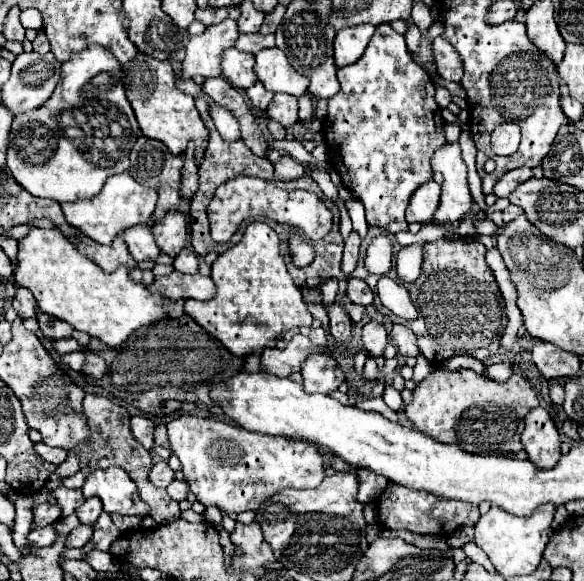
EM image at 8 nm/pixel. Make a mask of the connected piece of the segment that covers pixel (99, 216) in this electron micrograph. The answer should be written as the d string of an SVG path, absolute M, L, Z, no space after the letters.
M124 171L120 175L108 177L108 181L104 183L100 195L96 195L94 199L64 203L62 211L64 211L64 217L66 217L66 221L70 225L78 227L88 237L92 237L94 241L98 241L102 245L110 245L120 231L124 231L124 229L128 229L132 225L138 225L138 223L148 223L150 225L156 199L158 199L156 189L140 185L138 181L132 179L132 175L128 171Z

